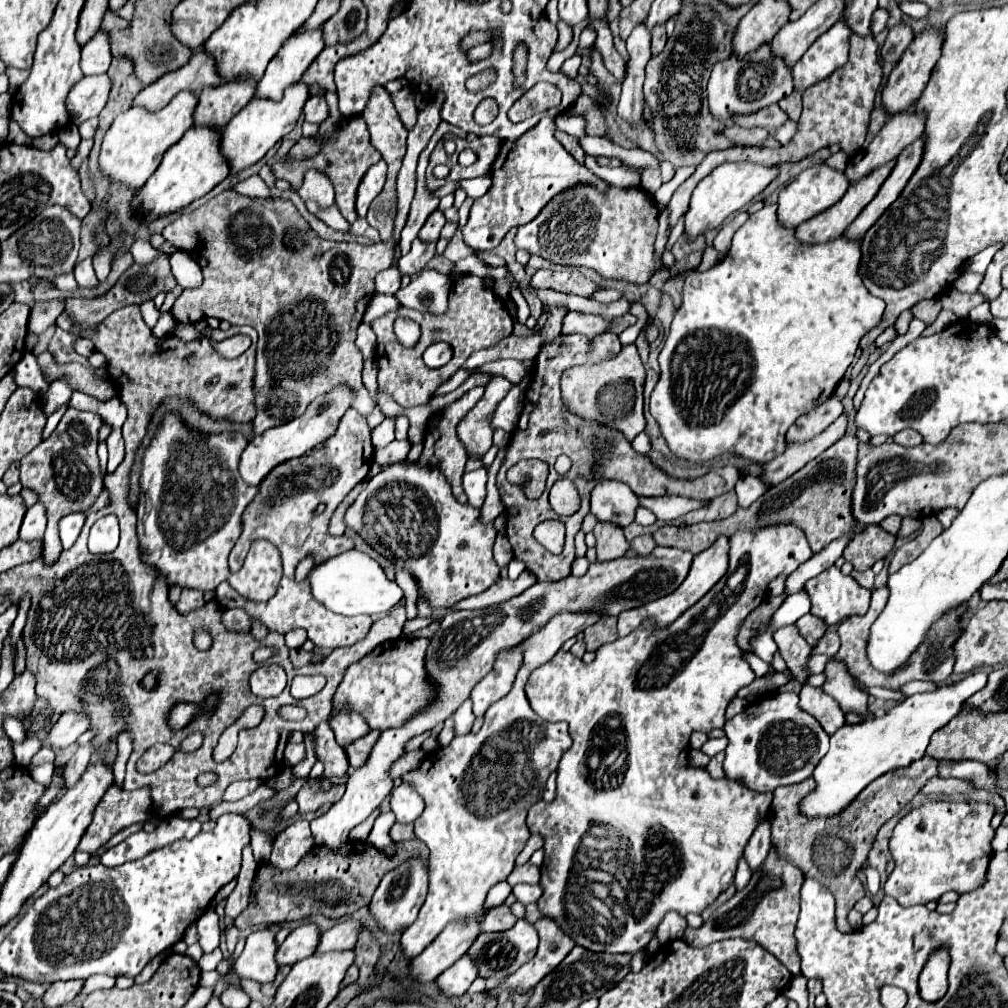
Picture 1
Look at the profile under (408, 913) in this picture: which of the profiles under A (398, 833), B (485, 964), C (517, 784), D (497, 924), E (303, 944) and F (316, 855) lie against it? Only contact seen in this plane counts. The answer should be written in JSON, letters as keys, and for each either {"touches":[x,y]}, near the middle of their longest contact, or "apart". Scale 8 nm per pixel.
{"A":"apart","B":"apart","C":{"touches":[424,899]},"D":"apart","E":"apart","F":{"touches":[391,870]}}

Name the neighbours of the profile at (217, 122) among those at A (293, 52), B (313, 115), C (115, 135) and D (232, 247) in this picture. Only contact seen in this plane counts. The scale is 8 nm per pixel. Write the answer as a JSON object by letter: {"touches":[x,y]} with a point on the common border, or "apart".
{"A":{"touches":[255,89]},"B":"apart","C":{"touches":[193,110]},"D":"apart"}

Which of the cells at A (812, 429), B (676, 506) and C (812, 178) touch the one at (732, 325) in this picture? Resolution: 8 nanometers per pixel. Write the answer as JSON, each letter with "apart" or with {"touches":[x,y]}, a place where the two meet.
{"A":{"touches":[804,415]},"B":"apart","C":{"touches":[782,224]}}

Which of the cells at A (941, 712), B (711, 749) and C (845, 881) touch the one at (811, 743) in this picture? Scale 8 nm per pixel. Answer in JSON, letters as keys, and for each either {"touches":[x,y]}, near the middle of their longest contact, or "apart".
{"A":{"touches":[822,757]},"B":{"touches":[727,743]},"C":{"touches":[803,780]}}

